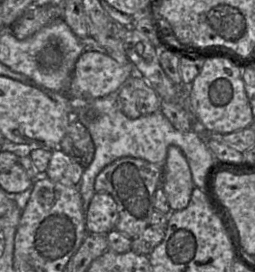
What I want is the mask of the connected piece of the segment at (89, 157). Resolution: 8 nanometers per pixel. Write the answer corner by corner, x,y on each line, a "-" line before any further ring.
73,121
56,149
60,149
83,167
93,160
95,145
88,129
79,121

